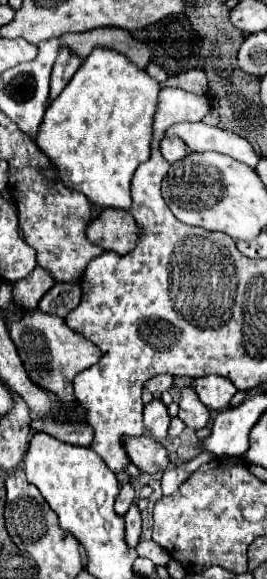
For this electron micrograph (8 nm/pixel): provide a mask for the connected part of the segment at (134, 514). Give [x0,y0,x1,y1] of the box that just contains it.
[125,506,141,548]

